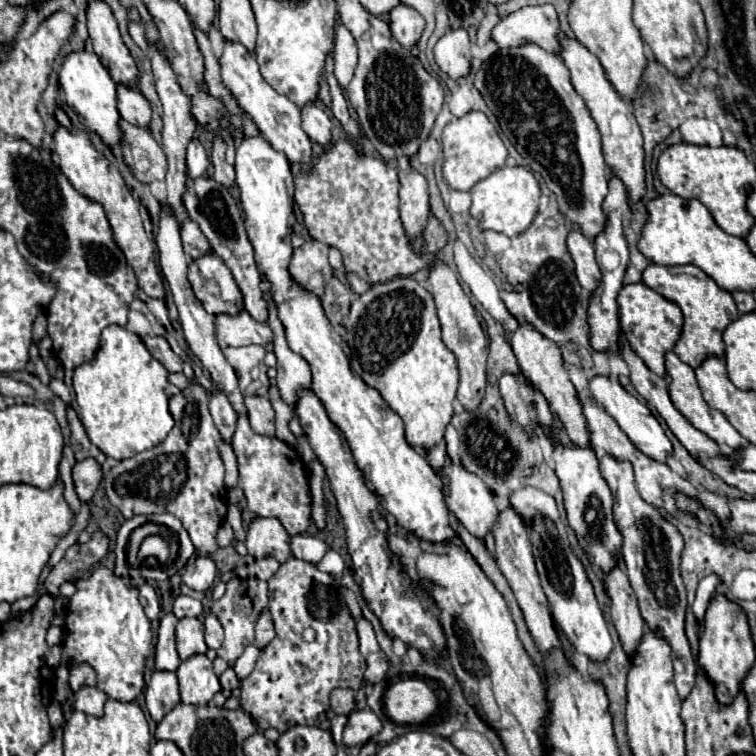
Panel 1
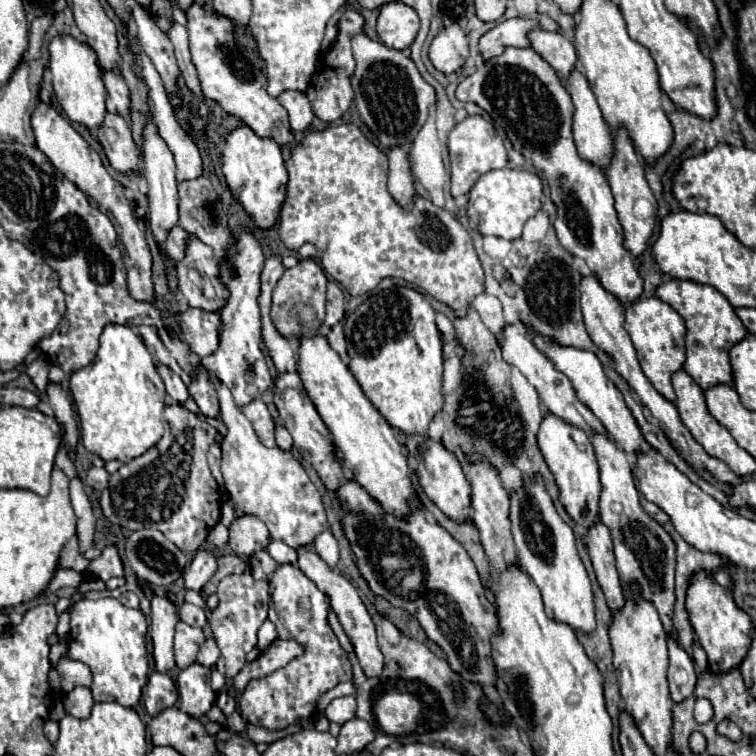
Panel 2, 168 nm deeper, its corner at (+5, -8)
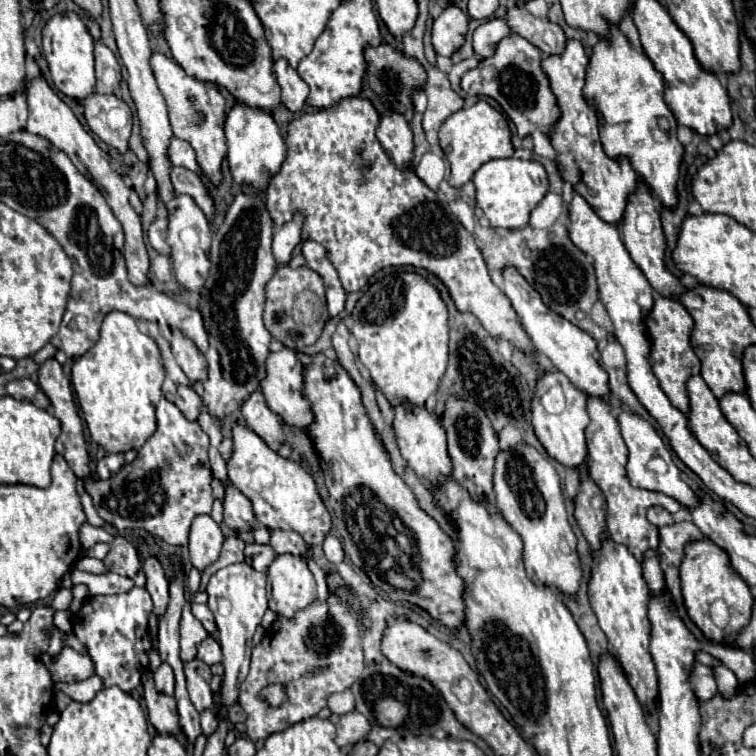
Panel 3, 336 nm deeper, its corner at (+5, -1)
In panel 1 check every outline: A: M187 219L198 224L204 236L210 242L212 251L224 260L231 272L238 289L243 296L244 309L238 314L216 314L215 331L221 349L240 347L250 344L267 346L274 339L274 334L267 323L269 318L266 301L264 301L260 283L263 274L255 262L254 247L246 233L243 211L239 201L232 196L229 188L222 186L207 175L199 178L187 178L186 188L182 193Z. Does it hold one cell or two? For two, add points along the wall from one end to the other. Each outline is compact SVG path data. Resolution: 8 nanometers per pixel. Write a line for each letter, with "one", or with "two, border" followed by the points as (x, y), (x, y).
A: two, border (244, 309), (256, 320), (266, 322)

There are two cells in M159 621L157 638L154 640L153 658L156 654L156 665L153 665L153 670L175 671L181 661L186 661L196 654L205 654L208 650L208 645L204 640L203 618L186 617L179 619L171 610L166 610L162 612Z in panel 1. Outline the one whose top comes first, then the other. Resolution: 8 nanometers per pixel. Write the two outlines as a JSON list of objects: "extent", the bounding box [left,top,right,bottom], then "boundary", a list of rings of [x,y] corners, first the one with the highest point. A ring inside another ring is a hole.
[{"extent":[153,610,181,671],"boundary":[[[171,610],[162,612],[159,617],[159,628],[157,638],[154,640],[153,658],[156,654],[156,665],[153,665],[153,670],[160,671],[175,671],[181,663],[178,651],[176,649],[175,629],[178,622]]]},{"extent":[175,617,208,661],"boundary":[[[186,617],[178,619],[175,637],[180,661],[186,661],[196,654],[205,654],[208,645],[204,640],[204,634],[203,618]]]}]

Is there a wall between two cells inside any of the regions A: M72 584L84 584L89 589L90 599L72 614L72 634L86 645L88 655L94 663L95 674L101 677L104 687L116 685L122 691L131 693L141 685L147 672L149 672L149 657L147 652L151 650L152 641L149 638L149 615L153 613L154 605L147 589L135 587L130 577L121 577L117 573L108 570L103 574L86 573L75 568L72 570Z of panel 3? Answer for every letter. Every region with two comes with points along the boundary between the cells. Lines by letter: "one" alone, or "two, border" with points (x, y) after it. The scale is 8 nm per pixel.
A: two, border (133, 587), (122, 593), (90, 596)

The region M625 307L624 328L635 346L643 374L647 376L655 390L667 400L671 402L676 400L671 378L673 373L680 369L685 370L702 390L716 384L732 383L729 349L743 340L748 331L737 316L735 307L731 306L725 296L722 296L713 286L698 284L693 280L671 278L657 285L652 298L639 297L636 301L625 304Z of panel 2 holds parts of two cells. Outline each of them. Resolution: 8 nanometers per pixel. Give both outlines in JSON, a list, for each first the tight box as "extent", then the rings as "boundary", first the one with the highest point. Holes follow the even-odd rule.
[{"extent":[654,278,748,390],"boundary":[[[671,278],[657,285],[654,296],[669,304],[683,318],[686,326],[685,354],[682,366],[696,384],[706,390],[716,384],[732,383],[732,368],[729,360],[729,349],[748,334],[735,307],[713,286],[698,284],[693,280]]]},{"extent":[624,296,686,402],"boundary":[[[655,296],[639,297],[636,301],[625,304],[625,307],[624,328],[635,346],[643,374],[647,376],[657,392],[660,392],[667,400],[674,402],[676,394],[671,378],[674,372],[682,369],[686,359],[686,326],[683,318],[669,304],[665,304]]]}]

